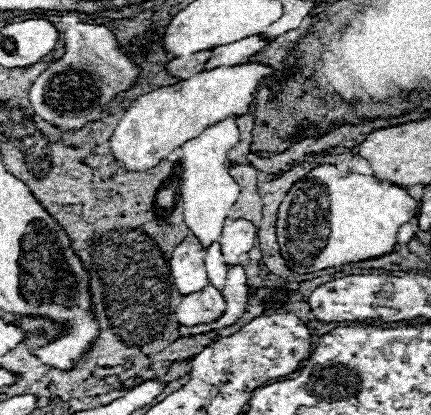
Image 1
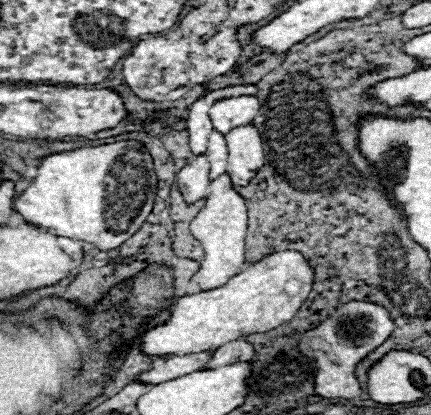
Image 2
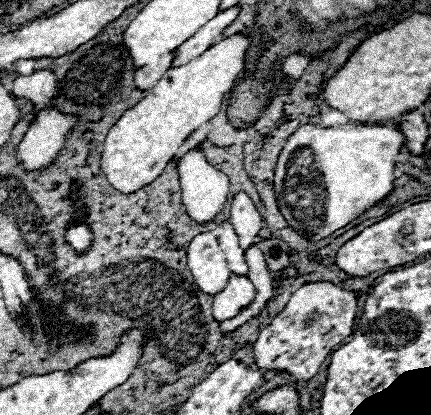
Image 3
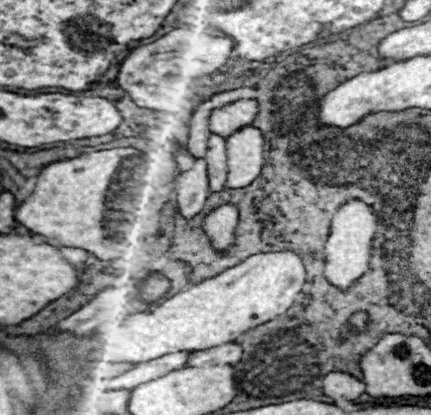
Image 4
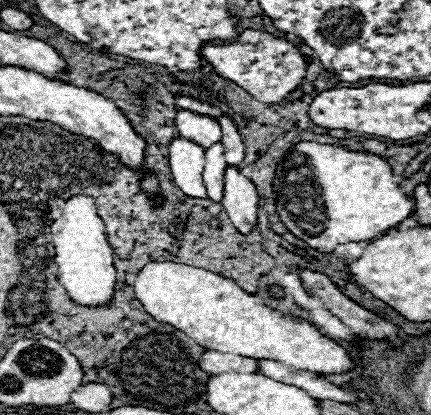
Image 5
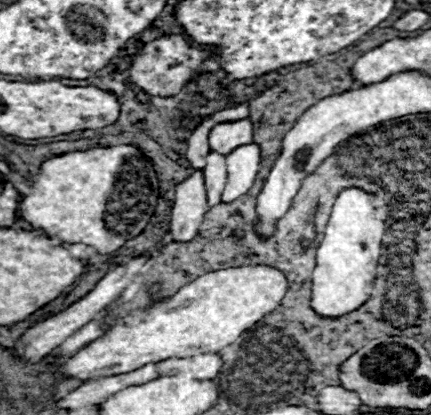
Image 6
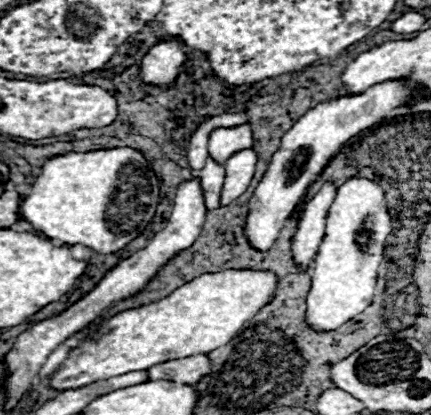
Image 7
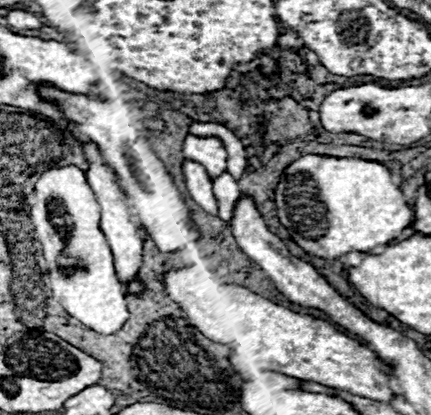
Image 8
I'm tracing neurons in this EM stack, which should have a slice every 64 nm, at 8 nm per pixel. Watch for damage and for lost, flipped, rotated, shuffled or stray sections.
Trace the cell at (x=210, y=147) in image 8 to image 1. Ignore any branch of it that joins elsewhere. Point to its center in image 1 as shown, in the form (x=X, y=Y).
(x=196, y=308)

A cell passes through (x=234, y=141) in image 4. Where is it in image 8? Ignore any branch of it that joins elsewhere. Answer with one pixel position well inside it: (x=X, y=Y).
(x=198, y=185)

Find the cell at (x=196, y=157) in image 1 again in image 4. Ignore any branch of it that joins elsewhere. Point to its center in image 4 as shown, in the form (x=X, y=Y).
(x=220, y=227)

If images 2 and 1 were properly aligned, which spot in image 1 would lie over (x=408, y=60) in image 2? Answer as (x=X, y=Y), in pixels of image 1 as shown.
(x=28, y=361)

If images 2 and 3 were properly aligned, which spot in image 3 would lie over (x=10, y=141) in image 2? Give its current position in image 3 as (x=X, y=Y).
(x=430, y=193)

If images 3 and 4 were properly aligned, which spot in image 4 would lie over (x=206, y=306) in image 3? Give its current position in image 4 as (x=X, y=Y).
(x=261, y=114)

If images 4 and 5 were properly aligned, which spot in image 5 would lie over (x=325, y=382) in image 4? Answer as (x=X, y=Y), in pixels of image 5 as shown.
(x=109, y=389)

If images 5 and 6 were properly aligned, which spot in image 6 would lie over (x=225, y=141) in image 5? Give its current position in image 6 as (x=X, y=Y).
(x=205, y=141)

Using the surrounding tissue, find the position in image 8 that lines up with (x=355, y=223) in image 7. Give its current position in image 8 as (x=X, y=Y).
(x=72, y=217)

